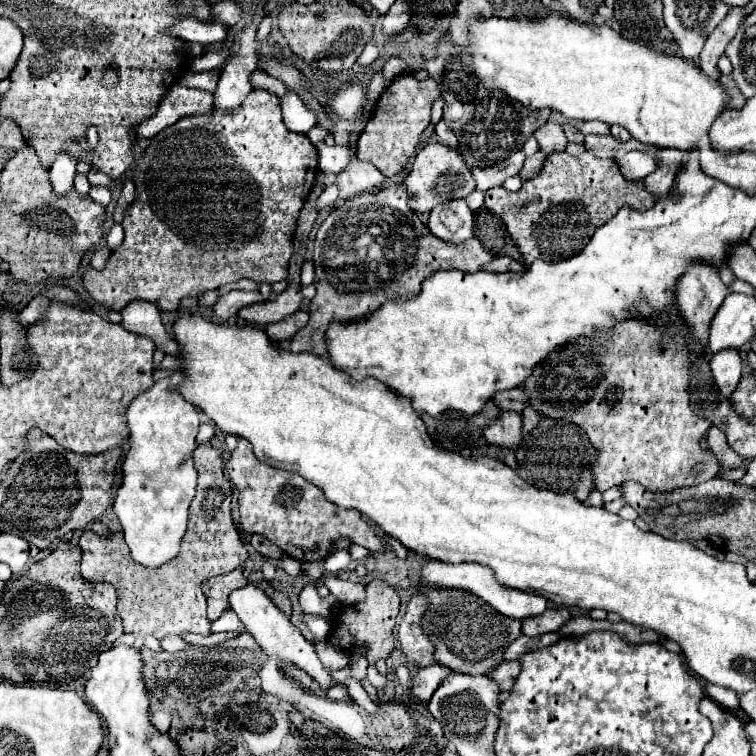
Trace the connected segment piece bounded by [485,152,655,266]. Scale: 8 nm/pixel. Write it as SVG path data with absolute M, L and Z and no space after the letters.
M555 152L545 158L543 170L531 180L523 182L519 192L509 192L503 186L491 188L485 194L485 206L497 214L517 244L523 264L529 266L535 260L559 262L579 254L593 232L609 222L623 206L631 206L637 212L653 208L653 196L645 190L643 182L629 182L621 176L615 160L595 158L585 152L571 156L567 152Z

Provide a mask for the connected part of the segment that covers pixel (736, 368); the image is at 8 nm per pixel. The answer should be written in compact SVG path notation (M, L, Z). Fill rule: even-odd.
M727 348L725 352L717 352L711 358L711 372L715 378L715 384L725 396L731 396L735 386L739 384L741 372L743 372L743 360L741 352Z

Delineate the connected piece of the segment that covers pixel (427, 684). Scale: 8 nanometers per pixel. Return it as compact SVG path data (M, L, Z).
M431 664L427 668L419 668L417 676L413 678L413 696L417 700L431 700L433 692L439 688L439 684L451 676L451 670L441 664Z

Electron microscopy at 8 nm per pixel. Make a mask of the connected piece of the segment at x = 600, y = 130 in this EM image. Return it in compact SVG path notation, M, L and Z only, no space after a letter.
M599 120L584 121L579 125L582 134L610 134L610 126Z

